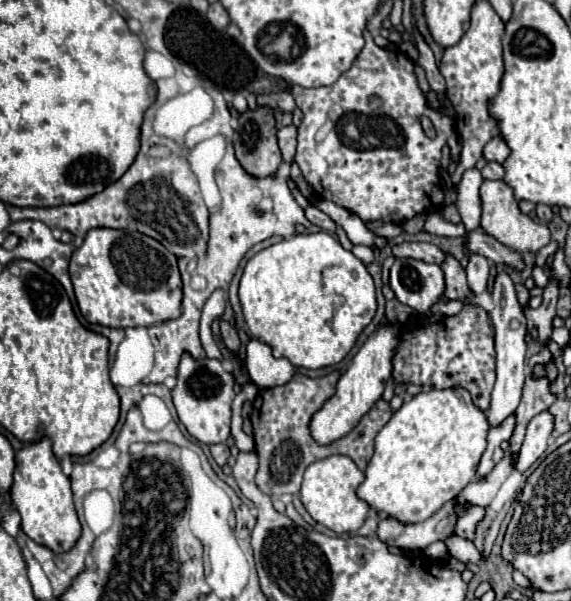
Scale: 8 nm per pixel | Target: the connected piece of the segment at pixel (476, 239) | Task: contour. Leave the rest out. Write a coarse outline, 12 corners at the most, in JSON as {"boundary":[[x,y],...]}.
{"boundary":[[483,229],[465,233],[469,253],[523,269],[521,255]]}

